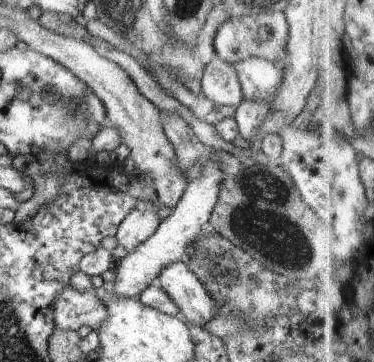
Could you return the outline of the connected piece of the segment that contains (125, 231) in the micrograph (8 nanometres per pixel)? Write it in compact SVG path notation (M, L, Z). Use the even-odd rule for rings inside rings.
M144 201L138 208L133 208L118 226L115 236L119 245L128 252L133 251L153 236L161 221L157 211L158 206L151 205L149 201Z

